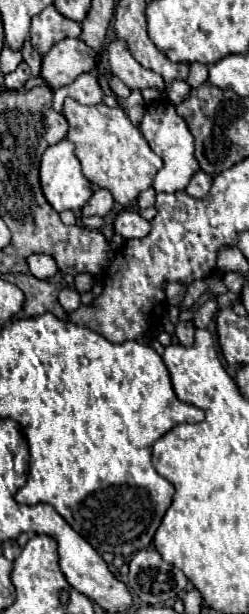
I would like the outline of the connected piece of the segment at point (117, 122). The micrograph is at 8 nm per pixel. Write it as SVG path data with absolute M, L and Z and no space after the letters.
M73 98L65 100L63 116L67 118L69 132L67 140L75 146L75 156L83 166L83 174L91 184L111 190L113 198L127 206L139 192L153 184L155 174L163 166L161 158L151 150L143 134L131 124L127 114L119 108L109 108L105 104L83 106Z

